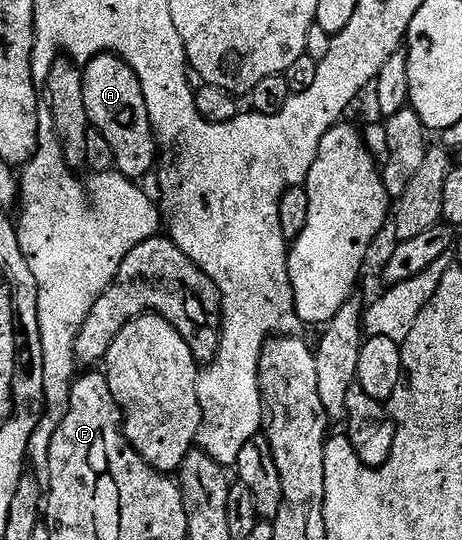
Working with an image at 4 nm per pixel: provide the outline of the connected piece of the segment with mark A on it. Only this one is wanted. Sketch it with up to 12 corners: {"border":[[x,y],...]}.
{"border":[[85,63],[84,108],[114,169],[142,180],[156,139],[136,72]]}

